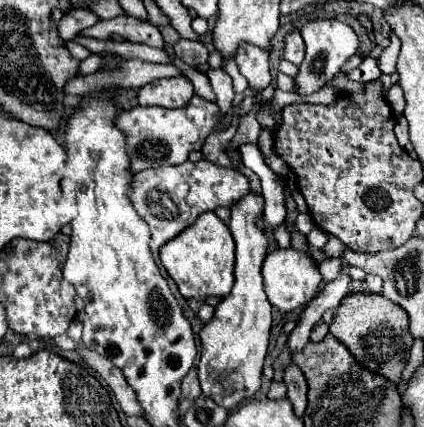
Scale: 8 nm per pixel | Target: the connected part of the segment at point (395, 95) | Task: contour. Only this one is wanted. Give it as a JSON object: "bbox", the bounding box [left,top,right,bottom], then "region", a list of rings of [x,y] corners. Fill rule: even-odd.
{"bbox":[388,85,404,115],"region":[[[392,85],[392,87],[390,87],[390,91],[388,91],[388,101],[390,101],[394,113],[396,113],[396,115],[402,115],[402,111],[404,111],[404,93],[402,93],[400,85]]]}

